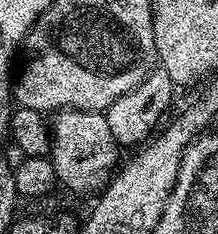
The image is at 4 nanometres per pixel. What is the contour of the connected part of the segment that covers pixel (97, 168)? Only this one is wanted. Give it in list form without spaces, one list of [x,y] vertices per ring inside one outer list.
[[[61,110],[51,119],[50,129],[50,157],[54,164],[57,183],[76,194],[88,194],[91,190],[103,191],[118,166],[118,147],[114,140],[114,132],[110,132],[107,117],[94,110]]]

